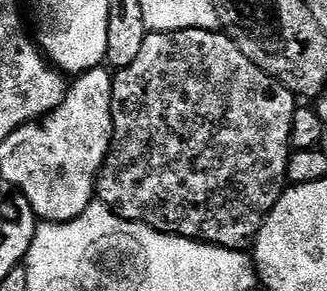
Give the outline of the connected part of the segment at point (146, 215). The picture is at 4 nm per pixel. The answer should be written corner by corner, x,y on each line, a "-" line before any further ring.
175,30
174,32
146,31
143,47
131,66
116,69
113,78
113,141
101,172
97,175
96,199
105,204
119,218
136,224
146,224
169,236
182,236
188,240
200,240
217,248
230,248
232,252
244,252
257,243
257,235
268,218
270,210
279,202
287,187
285,175
291,151
292,118
299,107
298,97
290,88
284,88
271,74
267,74
229,36
221,30

